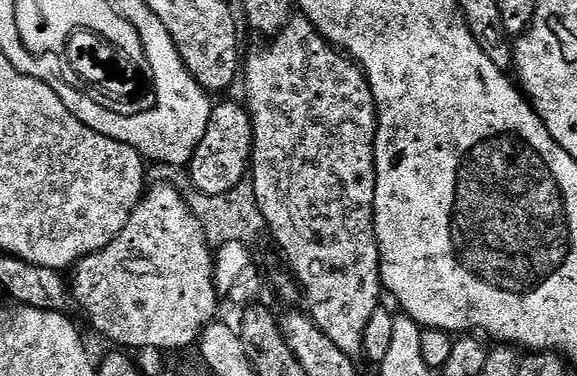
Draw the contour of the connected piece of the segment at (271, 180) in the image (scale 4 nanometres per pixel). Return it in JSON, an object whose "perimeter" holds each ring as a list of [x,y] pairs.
{"perimeter":[[[304,16],[291,17],[290,23],[284,27],[278,34],[273,35],[269,39],[270,42],[266,46],[266,51],[259,58],[247,57],[244,62],[244,82],[246,78],[246,94],[244,105],[250,111],[250,119],[254,125],[254,156],[252,159],[252,181],[255,186],[256,201],[259,204],[260,212],[263,213],[266,221],[266,230],[268,234],[278,241],[280,249],[286,253],[286,260],[290,264],[290,270],[298,277],[297,285],[300,287],[301,293],[306,298],[305,309],[308,311],[311,318],[314,319],[314,324],[320,328],[320,332],[324,332],[324,336],[328,336],[328,340],[332,340],[332,344],[336,344],[336,348],[340,348],[340,352],[351,356],[358,356],[363,353],[362,345],[364,344],[364,328],[368,328],[368,320],[372,316],[372,312],[380,309],[381,298],[384,298],[384,287],[382,285],[382,261],[380,260],[380,252],[378,251],[378,237],[374,231],[374,197],[376,196],[376,164],[374,163],[374,145],[376,144],[376,132],[378,131],[378,105],[374,103],[372,96],[372,88],[370,81],[366,78],[366,71],[354,61],[353,58],[339,52],[331,43],[327,42],[323,36],[309,20]]]}

